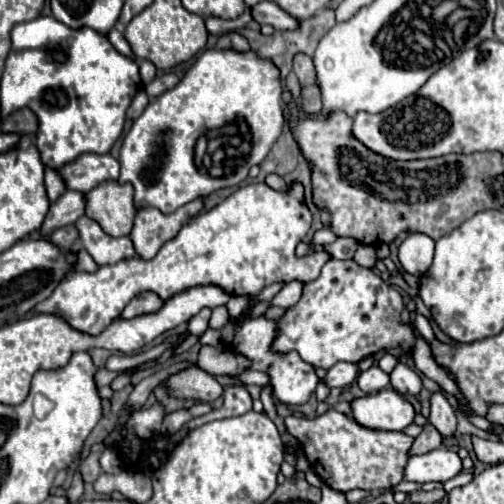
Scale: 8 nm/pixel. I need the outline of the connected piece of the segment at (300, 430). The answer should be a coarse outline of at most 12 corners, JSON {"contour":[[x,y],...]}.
{"contour":[[334,409],[288,433],[336,491],[394,487],[414,441]]}

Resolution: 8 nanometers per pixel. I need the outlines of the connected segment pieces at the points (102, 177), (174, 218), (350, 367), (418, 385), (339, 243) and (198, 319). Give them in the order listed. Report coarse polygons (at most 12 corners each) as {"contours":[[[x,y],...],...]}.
{"contours":[[[84,153],[58,169],[66,189],[88,193],[118,179],[112,155]],[[196,197],[172,215],[138,211],[130,239],[152,259],[204,209]],[[342,361],[328,369],[328,387],[346,387],[360,373],[358,363]],[[404,363],[390,373],[392,389],[400,395],[418,395],[422,381]],[[338,237],[324,247],[332,257],[352,259],[358,241],[352,237]],[[202,309],[188,321],[190,335],[202,335],[208,327],[210,309]]]}

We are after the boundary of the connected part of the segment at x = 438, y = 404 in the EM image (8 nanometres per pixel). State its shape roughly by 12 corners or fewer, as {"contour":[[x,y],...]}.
{"contour":[[440,393],[430,399],[428,423],[444,439],[456,433],[456,409]]}

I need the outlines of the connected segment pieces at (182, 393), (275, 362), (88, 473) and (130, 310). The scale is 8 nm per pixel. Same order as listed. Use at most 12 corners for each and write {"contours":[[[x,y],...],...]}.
{"contours":[[[198,365],[164,381],[176,399],[212,403],[222,385]],[[250,317],[234,319],[230,347],[268,373],[278,401],[302,405],[320,381],[296,351],[272,343],[276,321]],[[94,445],[80,465],[84,483],[94,483],[102,473],[98,463],[102,445]],[[138,293],[122,319],[160,311],[164,299],[156,293]]]}

